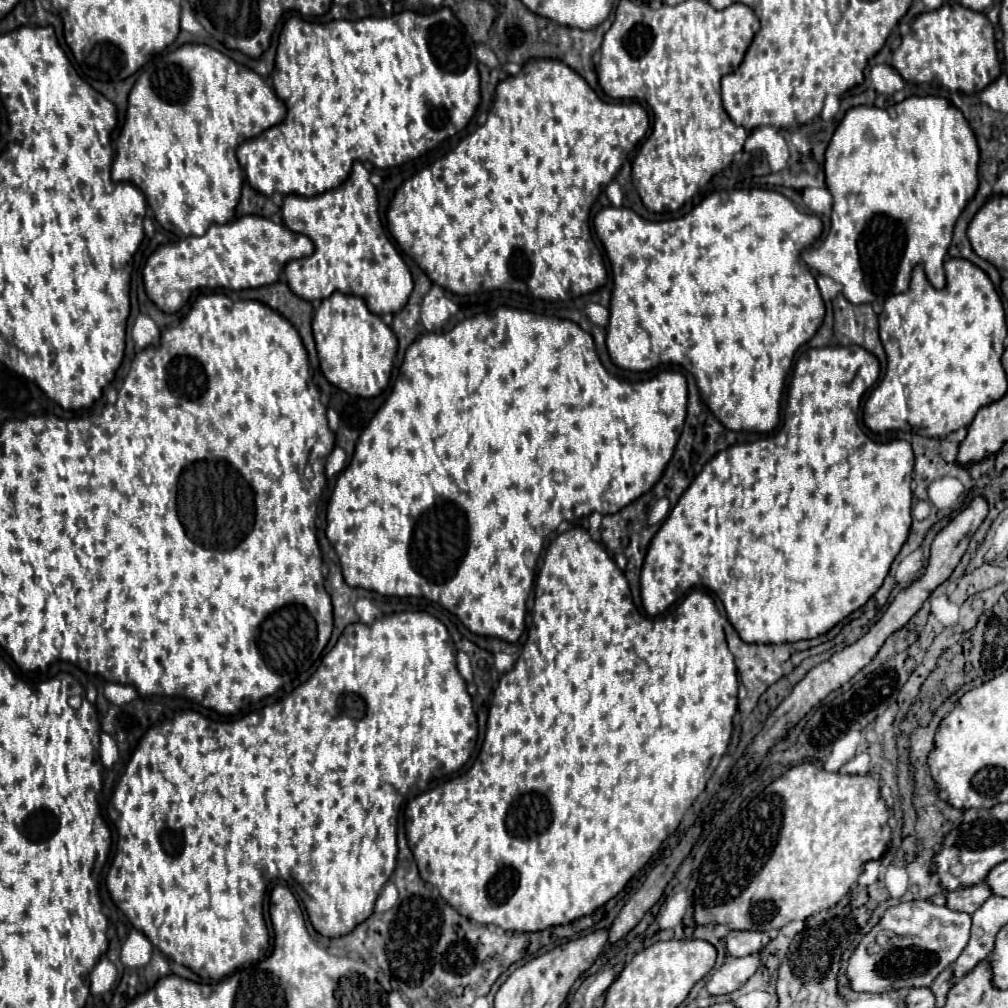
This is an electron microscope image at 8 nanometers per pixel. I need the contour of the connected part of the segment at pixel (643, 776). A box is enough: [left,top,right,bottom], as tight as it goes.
[404,528,738,932]

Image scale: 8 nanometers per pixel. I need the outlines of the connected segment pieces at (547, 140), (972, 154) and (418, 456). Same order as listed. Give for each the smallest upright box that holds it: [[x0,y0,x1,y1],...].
[[386,58,650,300],[802,96,978,304],[326,306,686,642]]

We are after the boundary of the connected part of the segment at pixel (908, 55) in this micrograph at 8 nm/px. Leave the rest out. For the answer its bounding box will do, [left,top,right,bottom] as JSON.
[892,4,1000,94]

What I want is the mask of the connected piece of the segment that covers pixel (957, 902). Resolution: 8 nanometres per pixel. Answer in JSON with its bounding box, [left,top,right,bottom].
[946,882,990,914]

